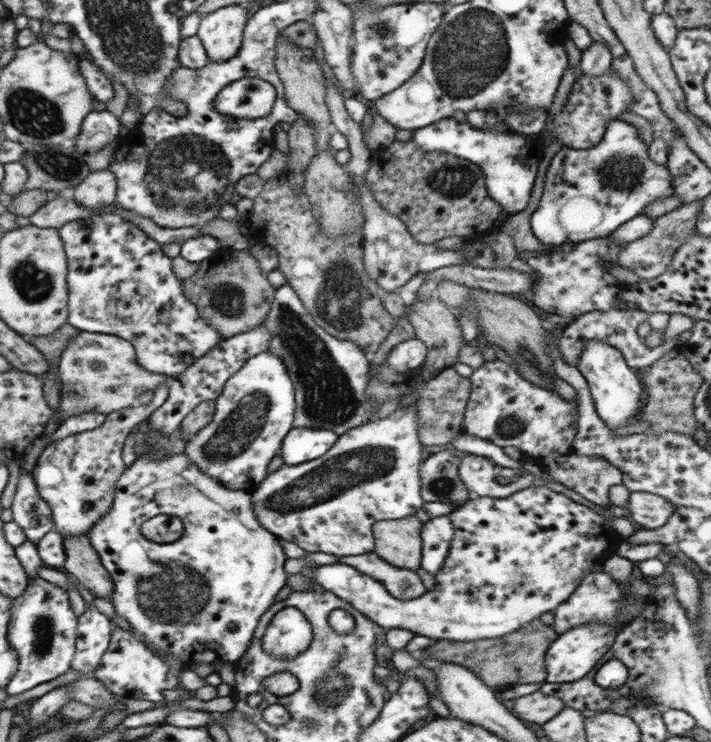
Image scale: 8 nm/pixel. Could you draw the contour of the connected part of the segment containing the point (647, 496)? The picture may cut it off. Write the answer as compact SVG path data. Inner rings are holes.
M631 492L628 498L628 510L634 522L642 529L656 529L670 520L677 511L674 503L650 492Z

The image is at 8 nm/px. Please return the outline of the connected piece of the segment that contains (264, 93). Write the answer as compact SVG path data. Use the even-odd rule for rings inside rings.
M241 78L222 88L215 99L215 110L218 113L229 115L233 118L257 119L270 114L272 107L274 107L276 96L277 93L272 84L260 78Z

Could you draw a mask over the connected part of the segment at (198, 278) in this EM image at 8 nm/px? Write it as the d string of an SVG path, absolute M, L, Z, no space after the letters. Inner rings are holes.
M226 250L224 256L216 254L216 258L220 260L212 262L208 270L200 268L194 275L182 280L182 289L188 300L196 305L202 319L214 325L225 339L248 332L265 322L277 288L268 281L267 275L262 274L259 262L247 250ZM236 282L242 282L240 288Z

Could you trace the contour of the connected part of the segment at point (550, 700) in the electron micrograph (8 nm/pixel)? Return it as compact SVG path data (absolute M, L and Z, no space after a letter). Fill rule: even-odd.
M539 690L514 700L514 712L519 719L542 725L564 708L565 705L558 698L546 696Z

